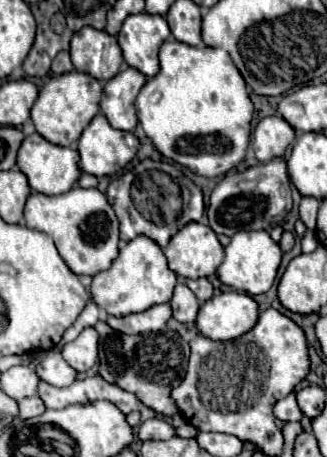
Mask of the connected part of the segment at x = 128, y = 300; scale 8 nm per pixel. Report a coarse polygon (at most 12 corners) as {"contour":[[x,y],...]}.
{"contour":[[139,235],[93,277],[91,297],[123,317],[169,303],[177,275]]}

